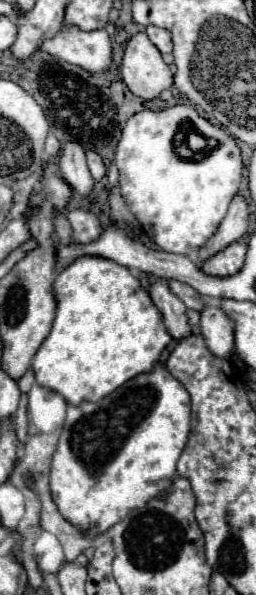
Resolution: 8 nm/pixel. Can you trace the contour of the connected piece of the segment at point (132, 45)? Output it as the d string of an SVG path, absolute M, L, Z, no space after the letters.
M136 33L126 45L122 79L126 81L128 89L144 101L160 99L162 91L172 89L174 85L170 67L144 33Z

